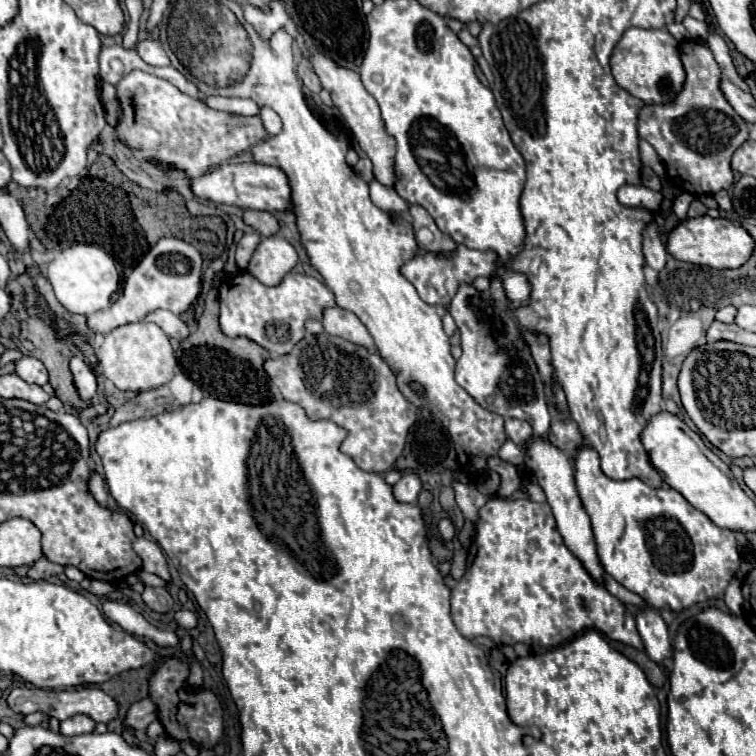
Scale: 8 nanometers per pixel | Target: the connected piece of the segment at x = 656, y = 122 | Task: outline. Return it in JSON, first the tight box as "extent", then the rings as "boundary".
{"extent":[639,41,749,193],"boundary":[[[681,41],[681,61],[685,67],[683,89],[665,105],[643,107],[639,113],[639,137],[649,141],[665,163],[667,173],[687,193],[717,193],[733,187],[731,157],[749,139],[747,123],[735,113],[721,91],[723,71],[711,49],[703,41]]]}

